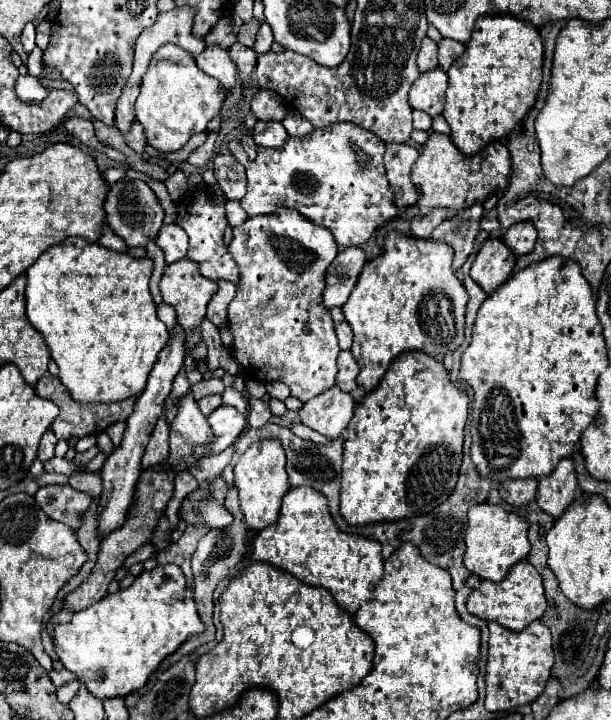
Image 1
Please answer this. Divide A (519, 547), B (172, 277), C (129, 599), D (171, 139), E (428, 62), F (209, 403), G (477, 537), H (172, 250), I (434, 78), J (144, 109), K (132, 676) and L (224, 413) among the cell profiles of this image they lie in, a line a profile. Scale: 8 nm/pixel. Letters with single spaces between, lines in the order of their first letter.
A G
B
C K
D J
E
F
H
I
L

